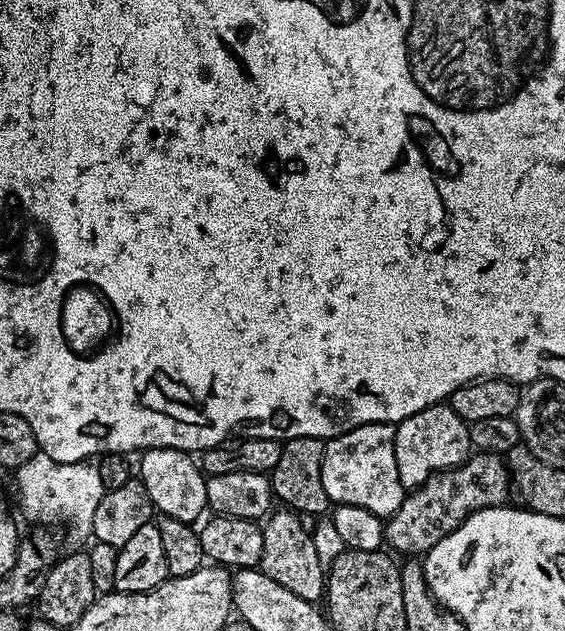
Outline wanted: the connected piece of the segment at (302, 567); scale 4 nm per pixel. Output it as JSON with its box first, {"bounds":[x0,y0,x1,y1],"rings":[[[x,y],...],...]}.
{"bounds":[258,509,326,604],"rings":[[[276,509],[267,516],[263,524],[262,557],[258,569],[270,577],[270,581],[278,581],[282,589],[290,589],[290,593],[302,597],[302,601],[319,604],[326,595],[326,568],[318,561],[312,531],[304,528],[303,522],[305,520],[291,509]]]}

